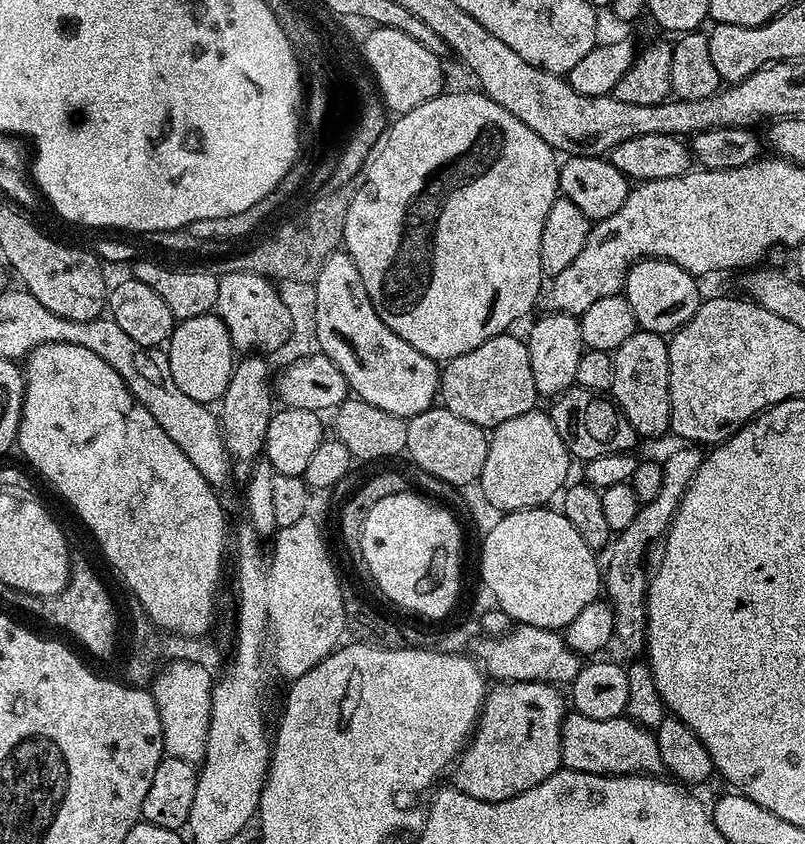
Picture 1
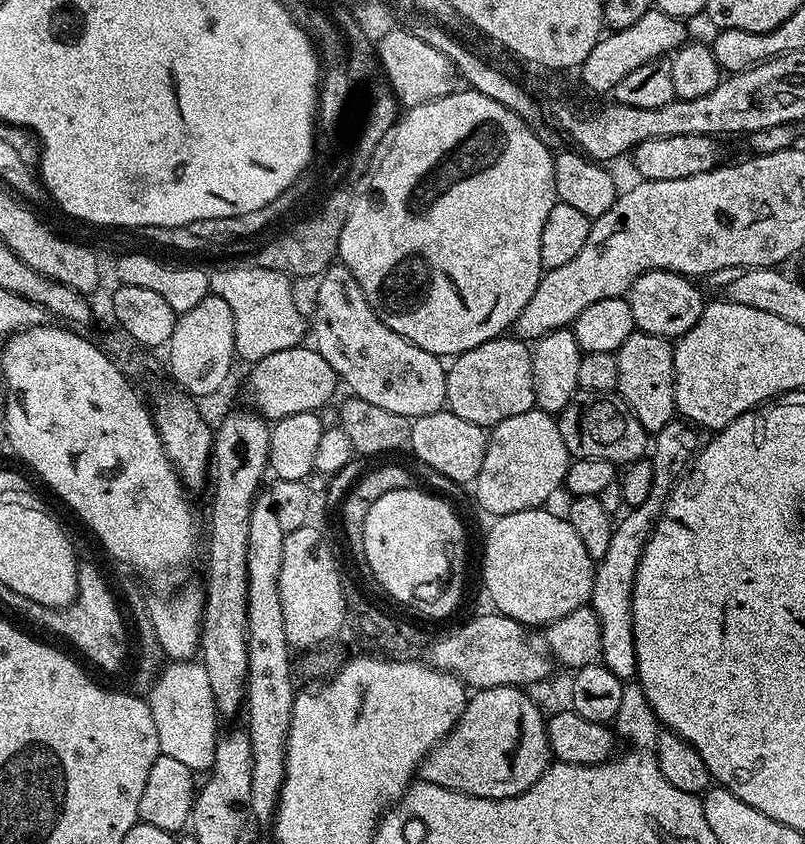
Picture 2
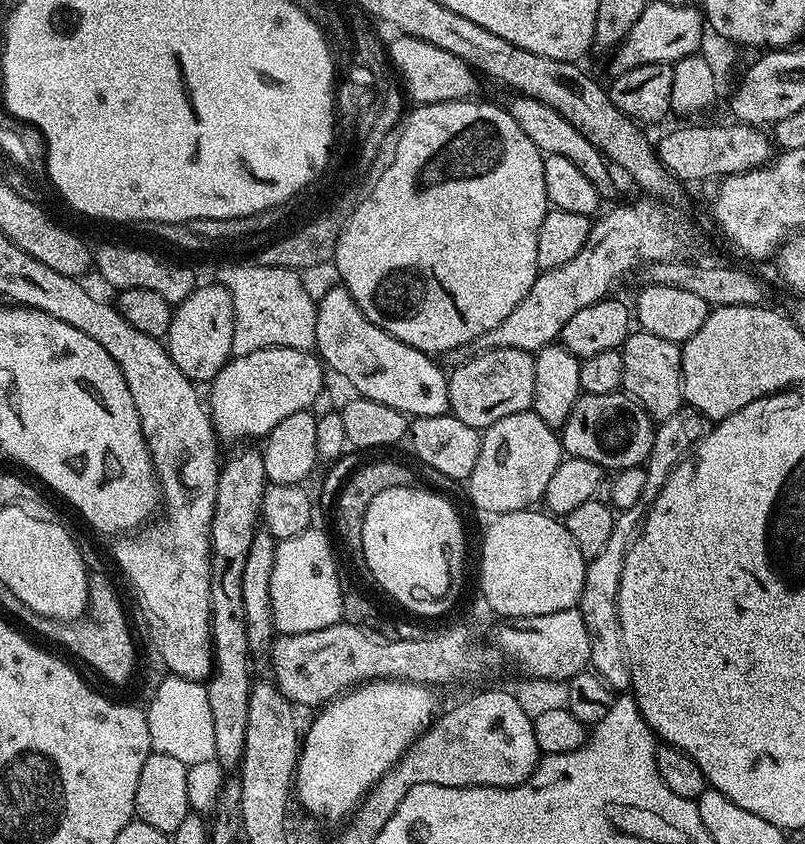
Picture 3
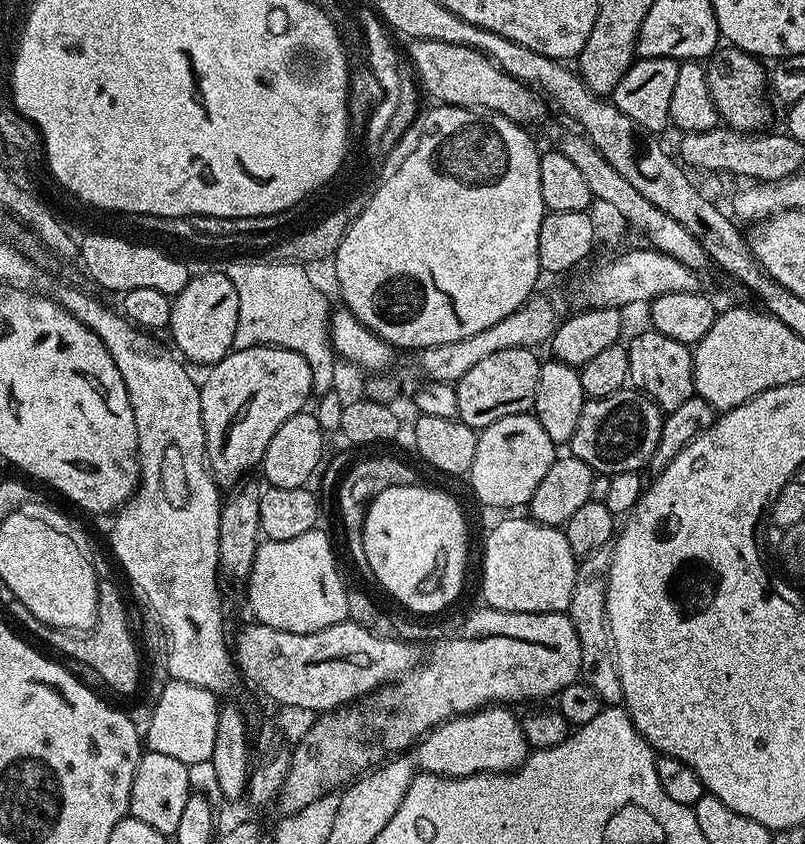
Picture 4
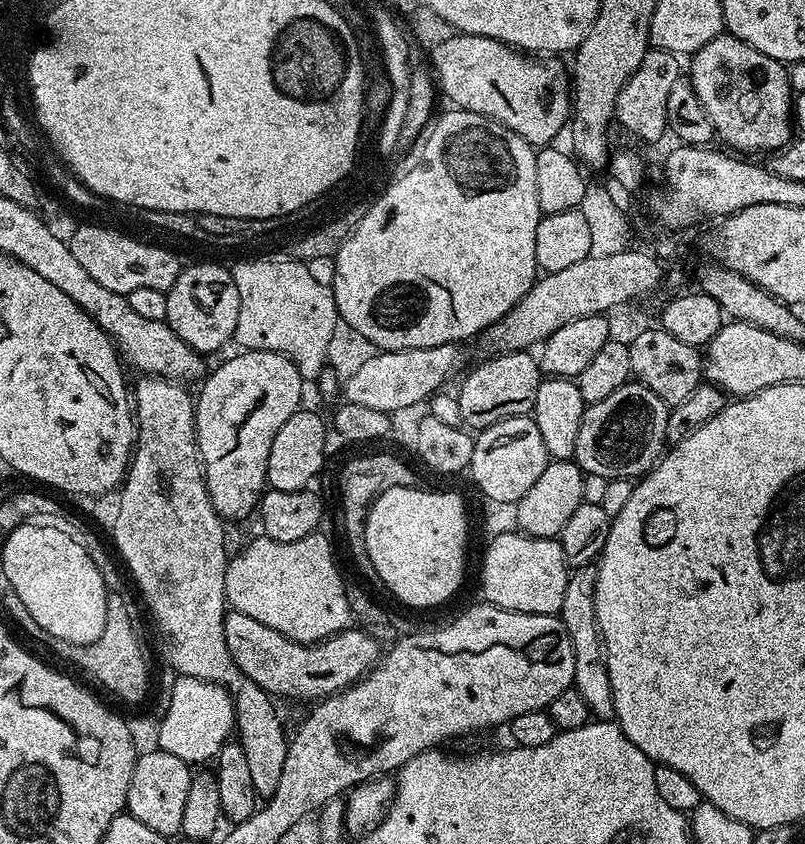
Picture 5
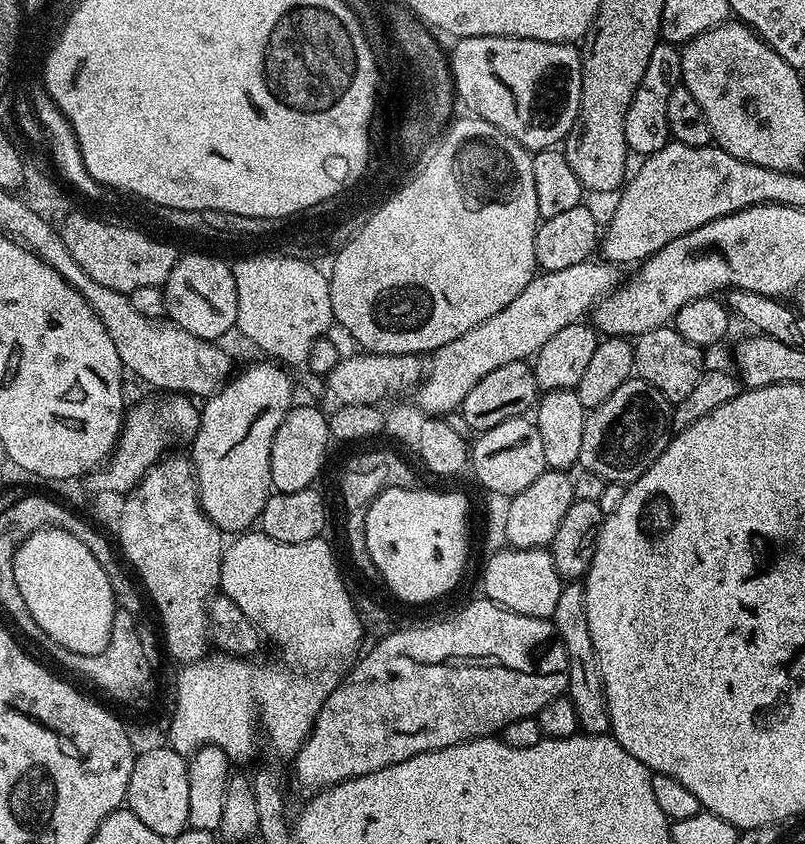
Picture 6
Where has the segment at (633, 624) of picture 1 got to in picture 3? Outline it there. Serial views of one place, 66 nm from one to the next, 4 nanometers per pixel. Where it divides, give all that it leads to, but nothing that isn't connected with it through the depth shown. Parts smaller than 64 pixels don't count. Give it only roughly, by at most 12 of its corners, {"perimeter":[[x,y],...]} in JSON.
{"perimeter":[[681,406],[655,425],[640,503],[613,519],[587,561],[578,607],[591,671],[632,686],[616,605],[624,556],[645,506],[712,426]]}

